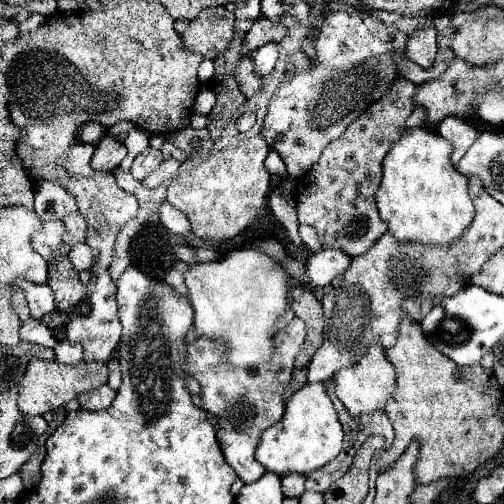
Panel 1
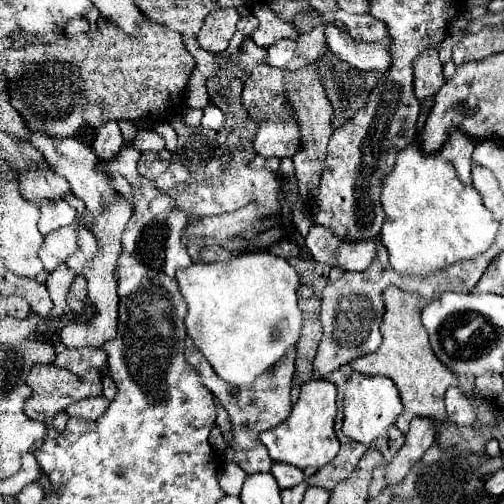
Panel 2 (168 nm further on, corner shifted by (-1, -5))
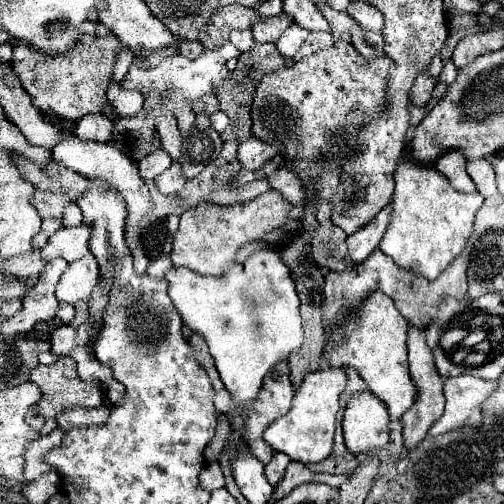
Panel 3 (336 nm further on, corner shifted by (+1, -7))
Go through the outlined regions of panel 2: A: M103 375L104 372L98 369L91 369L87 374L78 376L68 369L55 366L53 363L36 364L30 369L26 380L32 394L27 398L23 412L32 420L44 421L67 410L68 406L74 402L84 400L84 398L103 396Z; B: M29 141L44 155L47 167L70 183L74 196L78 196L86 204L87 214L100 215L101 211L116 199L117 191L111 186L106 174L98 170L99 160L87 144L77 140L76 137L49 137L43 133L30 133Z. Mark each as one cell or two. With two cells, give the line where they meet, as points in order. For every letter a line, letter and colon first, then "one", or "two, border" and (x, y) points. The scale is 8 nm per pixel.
A: one
B: one

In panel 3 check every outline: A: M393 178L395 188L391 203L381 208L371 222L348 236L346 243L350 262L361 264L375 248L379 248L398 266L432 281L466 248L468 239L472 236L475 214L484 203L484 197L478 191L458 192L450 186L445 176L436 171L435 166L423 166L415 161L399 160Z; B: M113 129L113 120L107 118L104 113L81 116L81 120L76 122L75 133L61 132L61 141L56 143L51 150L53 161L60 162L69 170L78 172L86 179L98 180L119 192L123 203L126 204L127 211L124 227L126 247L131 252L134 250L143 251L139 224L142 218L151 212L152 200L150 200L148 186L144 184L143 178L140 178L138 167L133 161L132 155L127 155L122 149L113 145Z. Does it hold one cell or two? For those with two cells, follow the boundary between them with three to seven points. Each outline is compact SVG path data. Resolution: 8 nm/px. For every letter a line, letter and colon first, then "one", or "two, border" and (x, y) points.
A: two, border (391, 202), (392, 211), (390, 219), (379, 241), (379, 247)
B: two, border (74, 133), (82, 139), (111, 142)

